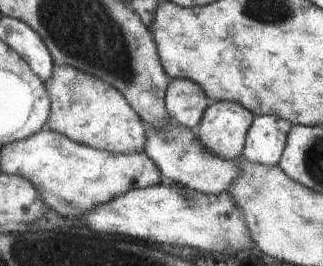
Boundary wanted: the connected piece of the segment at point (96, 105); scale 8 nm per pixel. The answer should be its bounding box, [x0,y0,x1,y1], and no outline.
[43,65,148,153]

